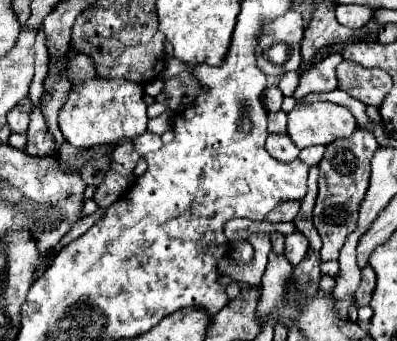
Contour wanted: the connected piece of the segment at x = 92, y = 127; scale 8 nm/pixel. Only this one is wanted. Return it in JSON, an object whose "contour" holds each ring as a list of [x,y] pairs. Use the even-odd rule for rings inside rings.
{"contour":[[[93,77],[83,79],[81,83],[73,85],[65,107],[59,111],[59,129],[63,137],[73,143],[75,147],[95,147],[103,143],[119,143],[121,139],[133,139],[147,129],[147,105],[143,101],[143,85],[129,81],[129,79],[109,79],[109,77]]]}

